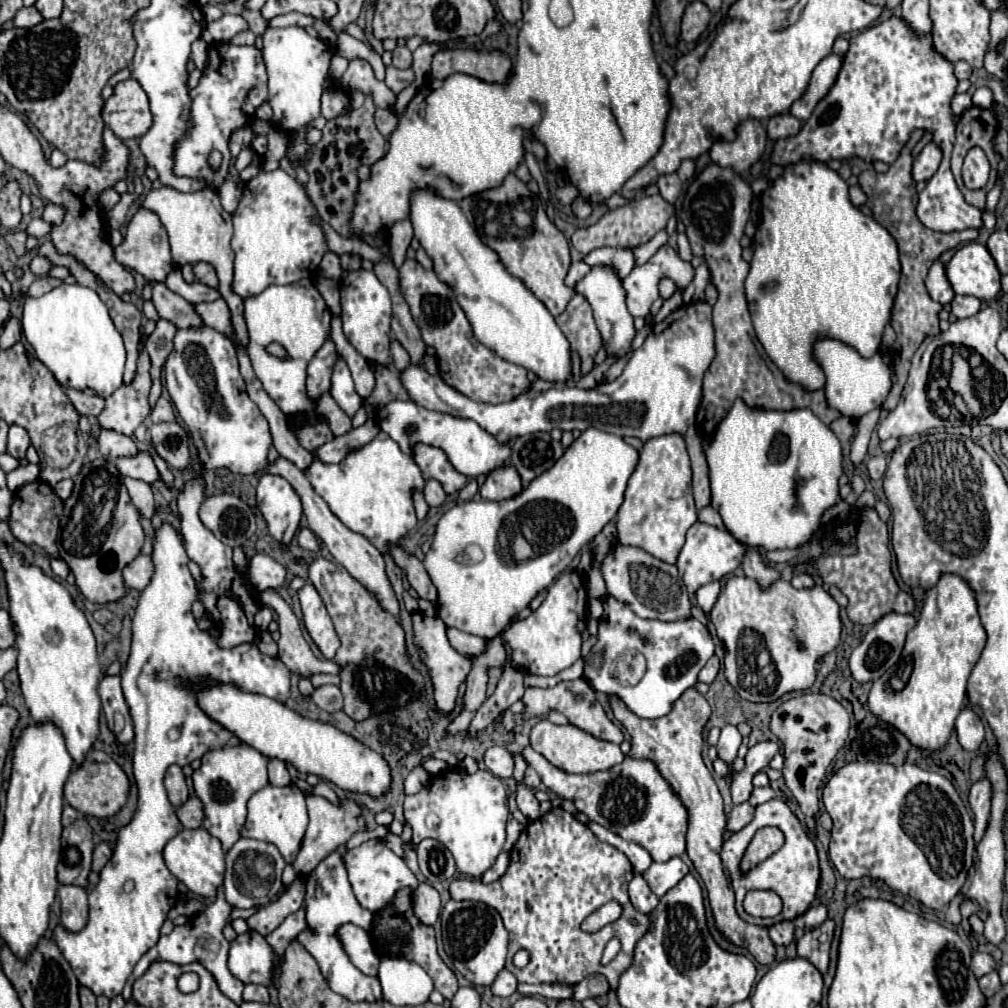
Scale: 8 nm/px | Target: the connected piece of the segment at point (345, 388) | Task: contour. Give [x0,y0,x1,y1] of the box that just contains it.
[330,358,364,416]

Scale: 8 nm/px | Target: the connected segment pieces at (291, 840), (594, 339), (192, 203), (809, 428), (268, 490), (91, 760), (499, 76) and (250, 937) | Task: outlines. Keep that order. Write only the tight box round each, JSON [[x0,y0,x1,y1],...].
[[242,784,308,864],[556,294,602,376],[142,186,248,346],[702,398,854,550],[256,474,302,548],[64,750,128,818],[432,50,512,84],[228,930,283,986]]

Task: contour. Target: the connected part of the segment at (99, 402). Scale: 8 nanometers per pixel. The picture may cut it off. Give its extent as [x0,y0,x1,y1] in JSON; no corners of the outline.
[62,386,104,416]

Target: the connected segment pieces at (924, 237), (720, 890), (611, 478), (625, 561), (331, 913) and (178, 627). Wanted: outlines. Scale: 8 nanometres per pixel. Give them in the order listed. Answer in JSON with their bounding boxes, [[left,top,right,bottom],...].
[[868,130,978,410],[610,688,776,964],[422,428,638,640],[602,544,692,622],[298,846,382,1002],[54,522,290,998]]

